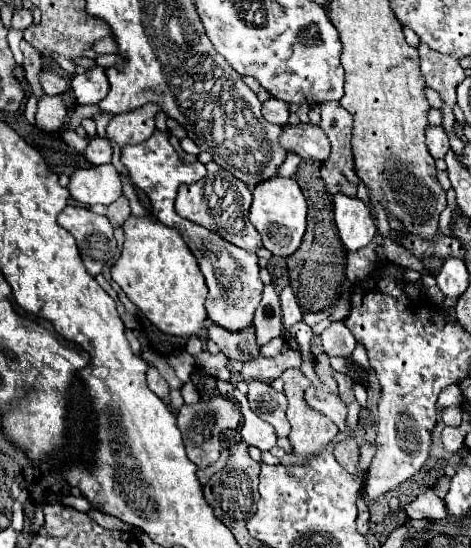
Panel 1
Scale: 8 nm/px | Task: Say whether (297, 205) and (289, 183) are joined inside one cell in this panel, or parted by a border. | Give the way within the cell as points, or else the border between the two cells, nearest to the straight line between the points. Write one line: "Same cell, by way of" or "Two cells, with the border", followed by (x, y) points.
Same cell, by way of (289, 202)

